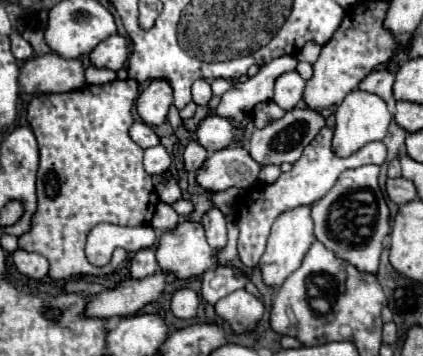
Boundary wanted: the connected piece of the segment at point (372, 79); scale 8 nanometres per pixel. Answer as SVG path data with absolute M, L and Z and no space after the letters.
M381 68L381 70L371 72L371 74L369 74L361 84L359 84L359 88L361 88L361 90L365 90L365 92L373 92L373 94L381 96L381 98L387 102L389 110L391 110L391 112L395 112L393 82L395 82L395 74L393 74L393 72L389 72L389 70L385 70L385 68Z

